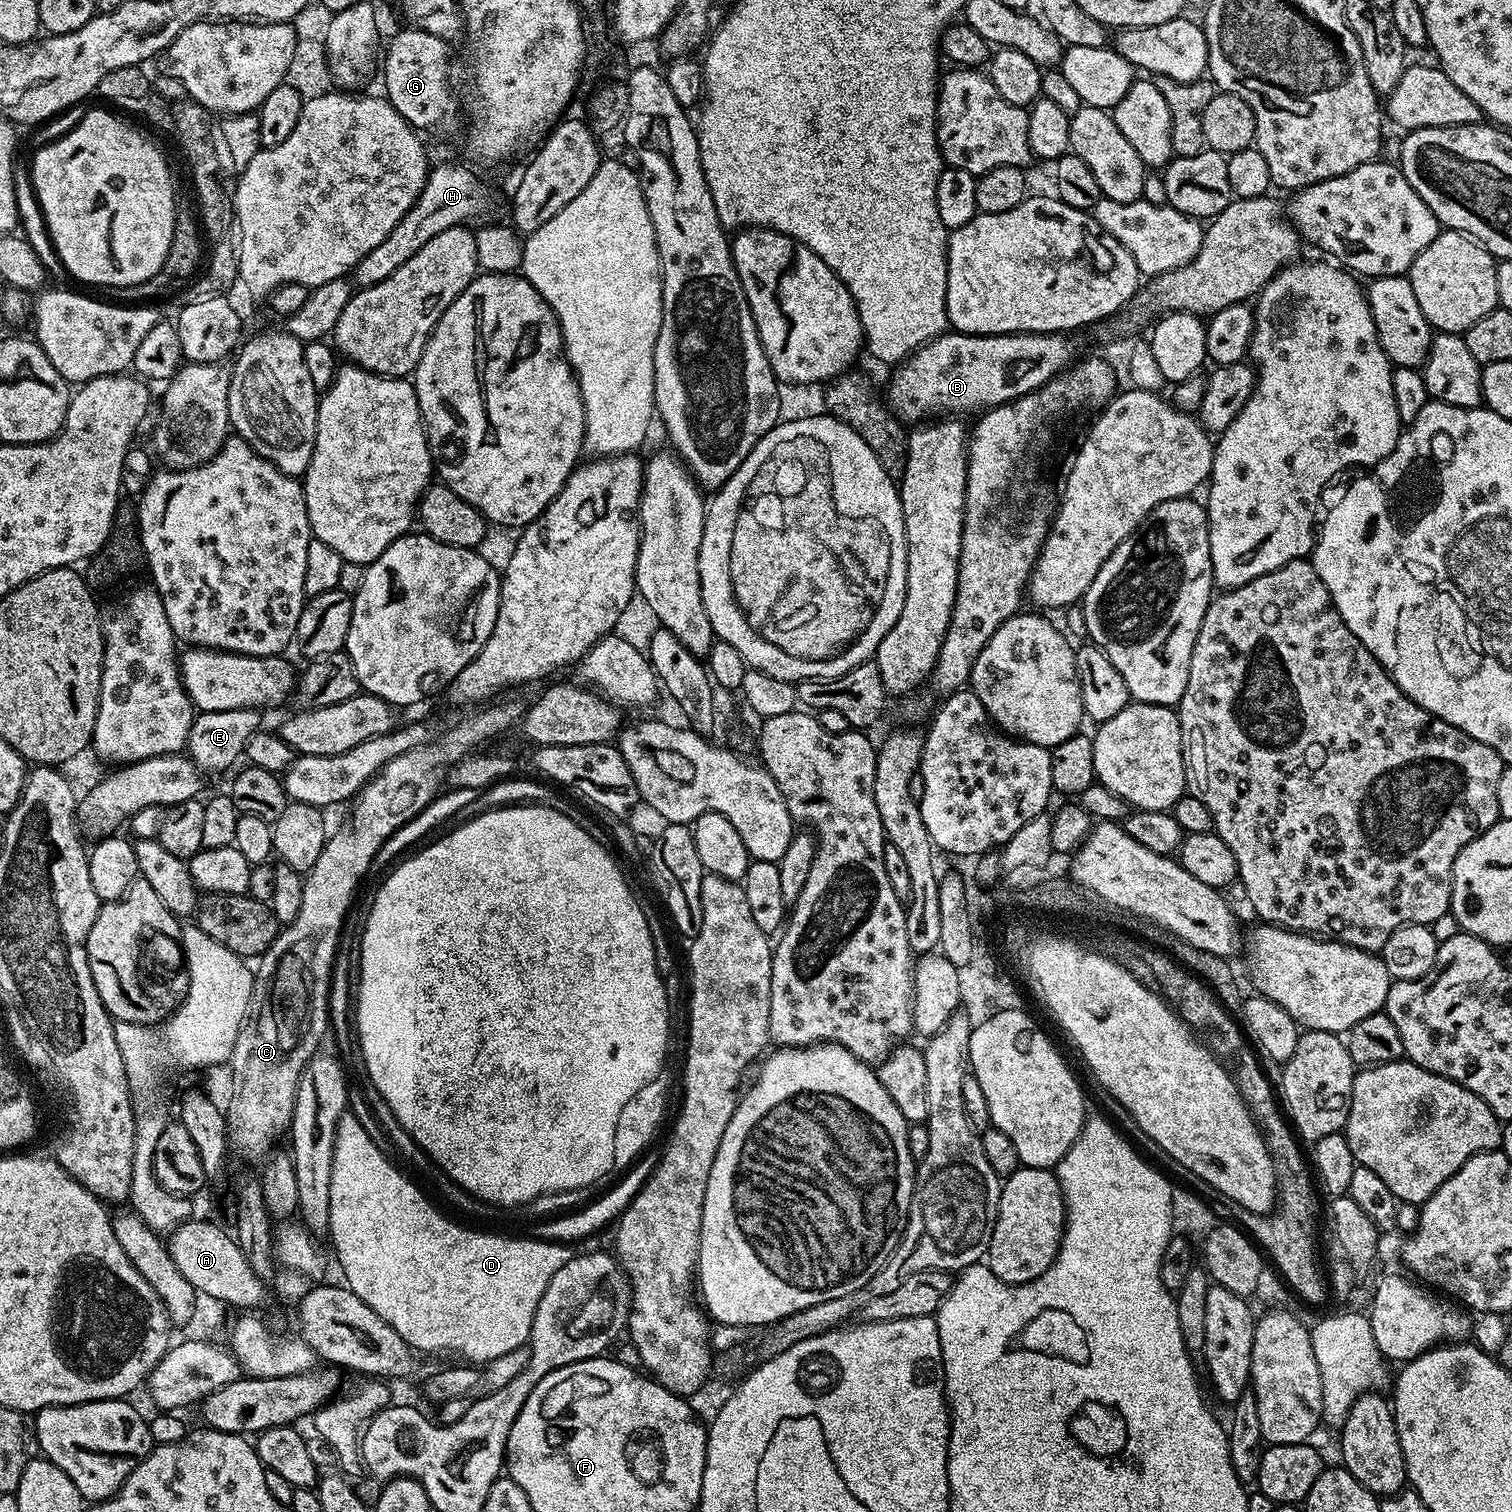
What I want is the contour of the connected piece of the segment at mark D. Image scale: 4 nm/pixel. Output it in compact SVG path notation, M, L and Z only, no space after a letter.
M345 1114L336 1127L334 1162L330 1174L330 1222L332 1248L340 1263L343 1283L382 1322L394 1326L417 1353L453 1352L456 1358L484 1366L489 1360L525 1347L534 1326L534 1310L554 1274L574 1255L567 1243L524 1236L495 1236L475 1232L443 1216L412 1180L407 1180L384 1157L381 1145L366 1134L358 1118Z

